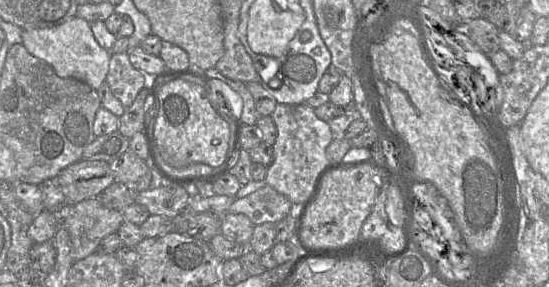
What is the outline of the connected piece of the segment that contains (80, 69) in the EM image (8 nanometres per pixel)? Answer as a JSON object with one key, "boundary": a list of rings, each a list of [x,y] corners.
{"boundary":[[[75,16],[50,28],[23,29],[22,43],[26,49],[53,67],[60,77],[73,77],[97,90],[106,81],[111,52],[97,42],[91,23]]]}

